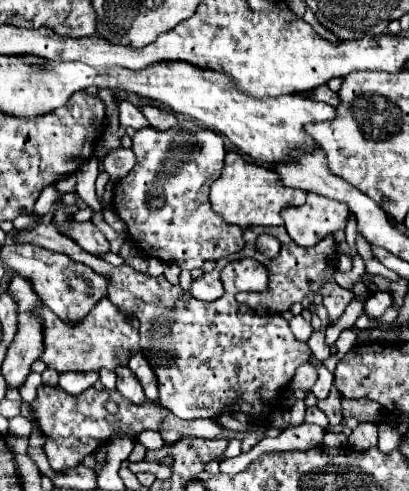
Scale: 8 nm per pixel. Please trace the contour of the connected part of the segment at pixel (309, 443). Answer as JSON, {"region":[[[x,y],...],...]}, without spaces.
{"region":[[[302,423],[302,425],[296,425],[296,427],[286,427],[278,437],[274,439],[262,439],[256,447],[252,447],[250,451],[238,455],[238,457],[232,457],[232,459],[226,459],[224,465],[220,467],[222,473],[240,473],[244,471],[252,461],[256,461],[258,457],[266,455],[266,453],[274,453],[274,451],[292,451],[292,449],[310,449],[310,447],[316,447],[322,443],[322,437],[324,437],[324,429],[322,427],[316,427],[316,425],[308,425],[308,423]]]}

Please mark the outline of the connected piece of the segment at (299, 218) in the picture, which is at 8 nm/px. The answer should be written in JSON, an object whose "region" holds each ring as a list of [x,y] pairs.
{"region":[[[308,193],[304,205],[282,211],[286,231],[302,247],[312,247],[328,233],[342,229],[348,215],[350,209],[346,203],[316,193]]]}

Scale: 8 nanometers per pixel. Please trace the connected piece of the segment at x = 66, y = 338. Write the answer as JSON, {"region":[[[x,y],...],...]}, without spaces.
{"region":[[[106,297],[94,305],[94,309],[76,323],[66,323],[58,315],[50,313],[48,307],[34,309],[34,315],[42,321],[42,331],[44,331],[44,351],[40,359],[54,371],[64,373],[64,371],[100,371],[102,367],[106,369],[116,369],[118,365],[128,365],[130,357],[136,355],[142,347],[138,345],[138,319],[132,313],[122,313],[120,309],[114,309],[114,303],[110,303]]]}

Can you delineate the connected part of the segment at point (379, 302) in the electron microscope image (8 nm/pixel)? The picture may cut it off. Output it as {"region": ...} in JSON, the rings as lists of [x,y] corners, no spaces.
{"region":[[[376,289],[376,291],[370,295],[370,299],[366,301],[366,309],[364,309],[364,311],[366,311],[370,317],[378,319],[390,305],[392,305],[392,297],[390,297],[390,293]]]}

